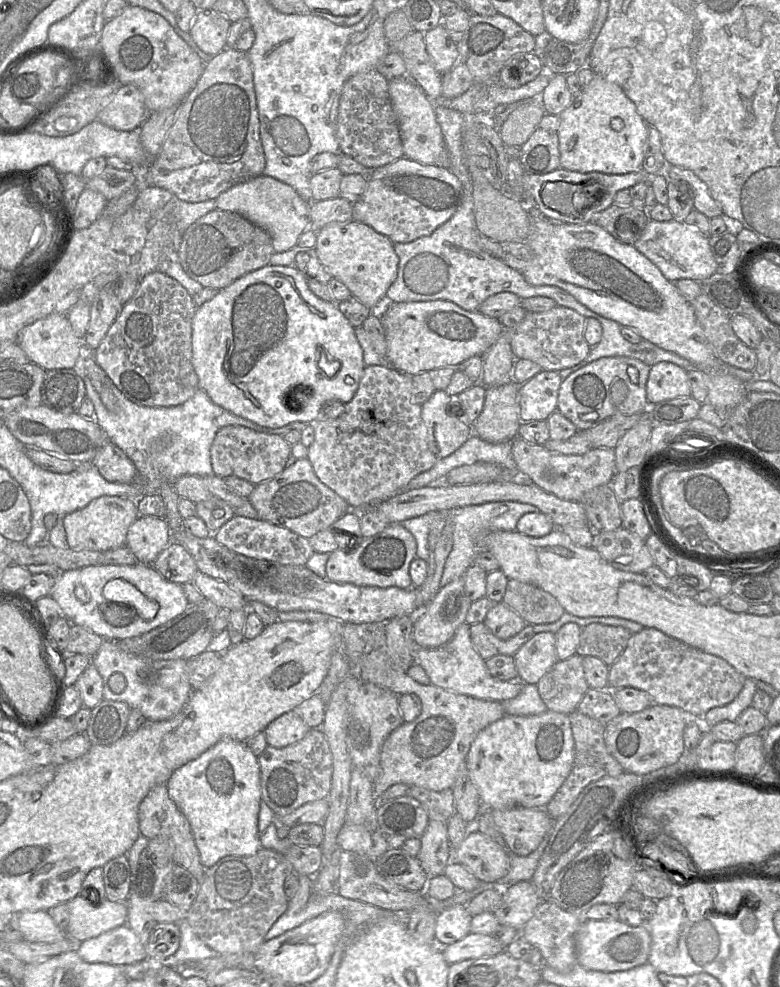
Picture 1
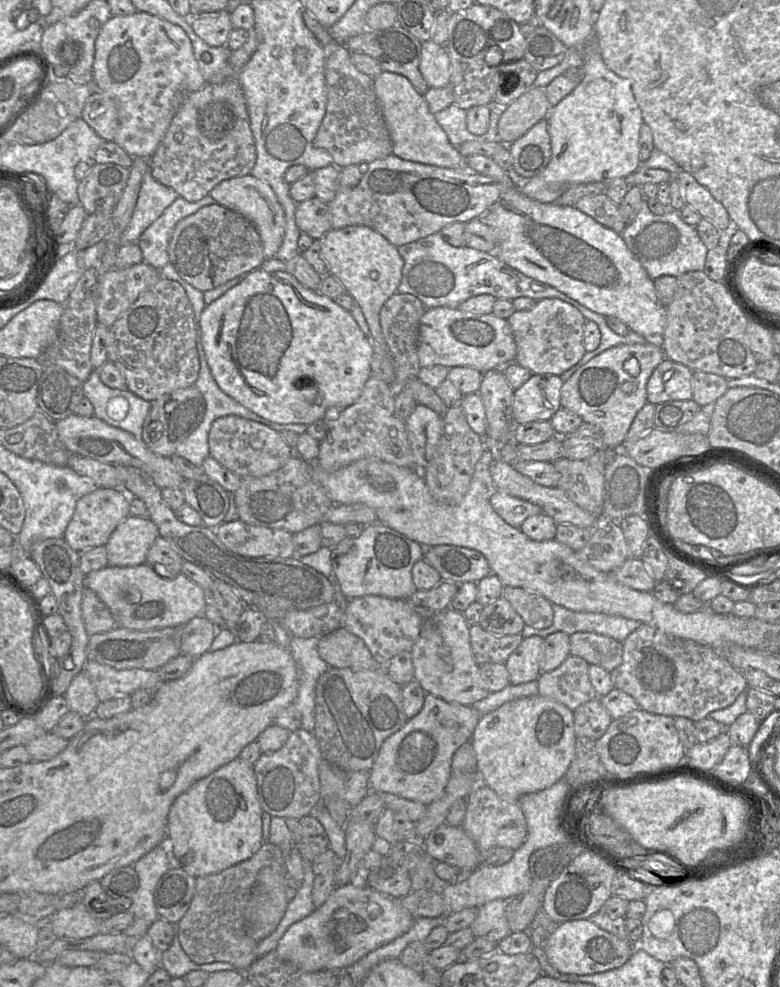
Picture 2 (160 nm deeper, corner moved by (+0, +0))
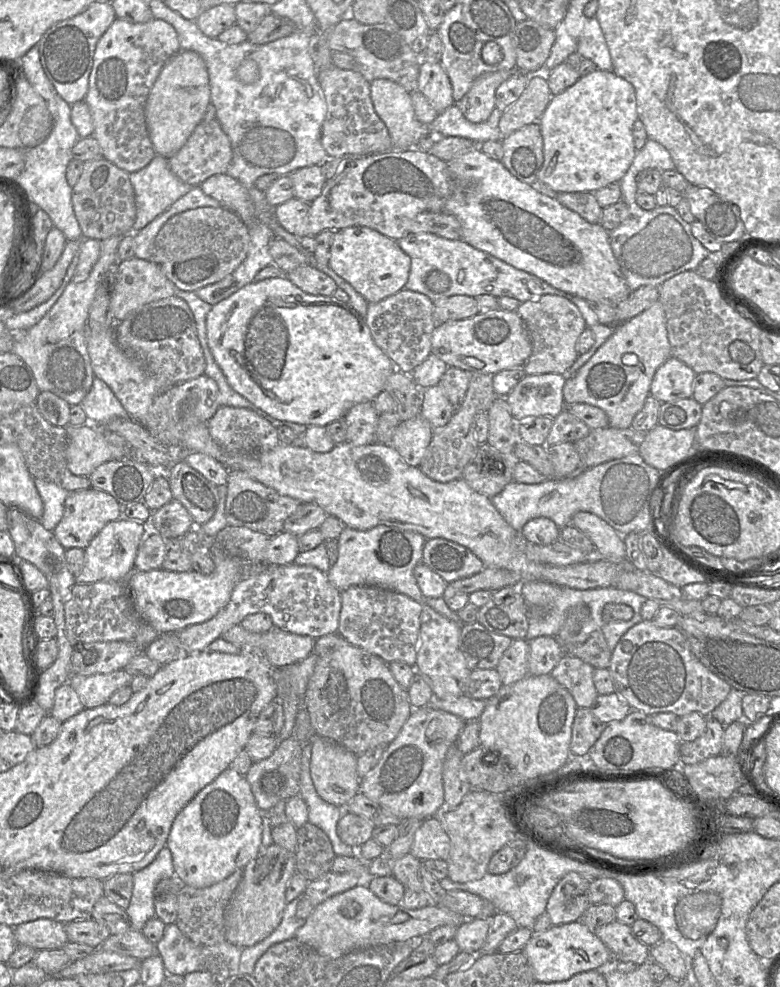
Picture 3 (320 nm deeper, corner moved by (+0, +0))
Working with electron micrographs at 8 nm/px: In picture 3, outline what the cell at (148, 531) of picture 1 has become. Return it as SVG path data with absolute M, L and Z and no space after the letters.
M120 517L109 522L91 540L84 552L84 565L76 583L93 583L96 581L124 581L135 570L134 562L138 547L149 532L147 524Z

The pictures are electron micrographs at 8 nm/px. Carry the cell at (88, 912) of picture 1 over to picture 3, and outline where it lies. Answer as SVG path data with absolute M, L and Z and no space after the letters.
M39 918L14 927L18 945L27 945L38 950L62 949L68 943L65 923Z

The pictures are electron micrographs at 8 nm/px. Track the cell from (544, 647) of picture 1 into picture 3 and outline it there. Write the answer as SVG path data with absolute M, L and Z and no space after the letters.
M515 639L503 653L495 669L504 686L513 684L529 675L528 642L526 639Z

